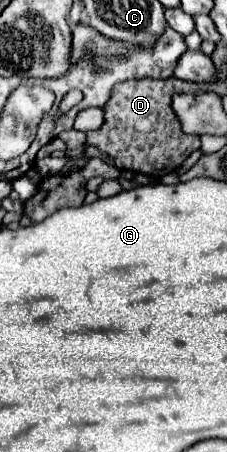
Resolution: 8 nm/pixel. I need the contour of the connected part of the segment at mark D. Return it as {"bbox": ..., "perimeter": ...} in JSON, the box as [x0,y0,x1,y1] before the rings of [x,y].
{"bbox":[86,79,202,179],"perimeter":[[[130,79],[116,83],[104,109],[104,125],[86,133],[86,145],[98,147],[102,153],[114,159],[114,165],[124,171],[144,173],[154,179],[162,179],[166,173],[154,173],[168,167],[168,173],[176,171],[192,151],[200,149],[200,137],[182,133],[170,101],[174,93],[202,91],[200,83],[172,79]]]}

